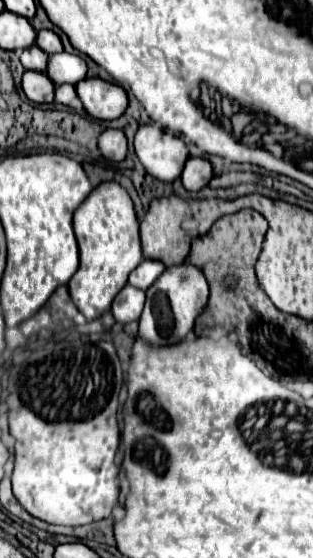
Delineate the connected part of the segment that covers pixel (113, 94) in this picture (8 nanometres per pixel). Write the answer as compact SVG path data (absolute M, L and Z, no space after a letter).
M83 79L77 85L77 95L85 105L85 111L101 121L117 119L125 113L129 97L123 87L107 83L103 79Z

